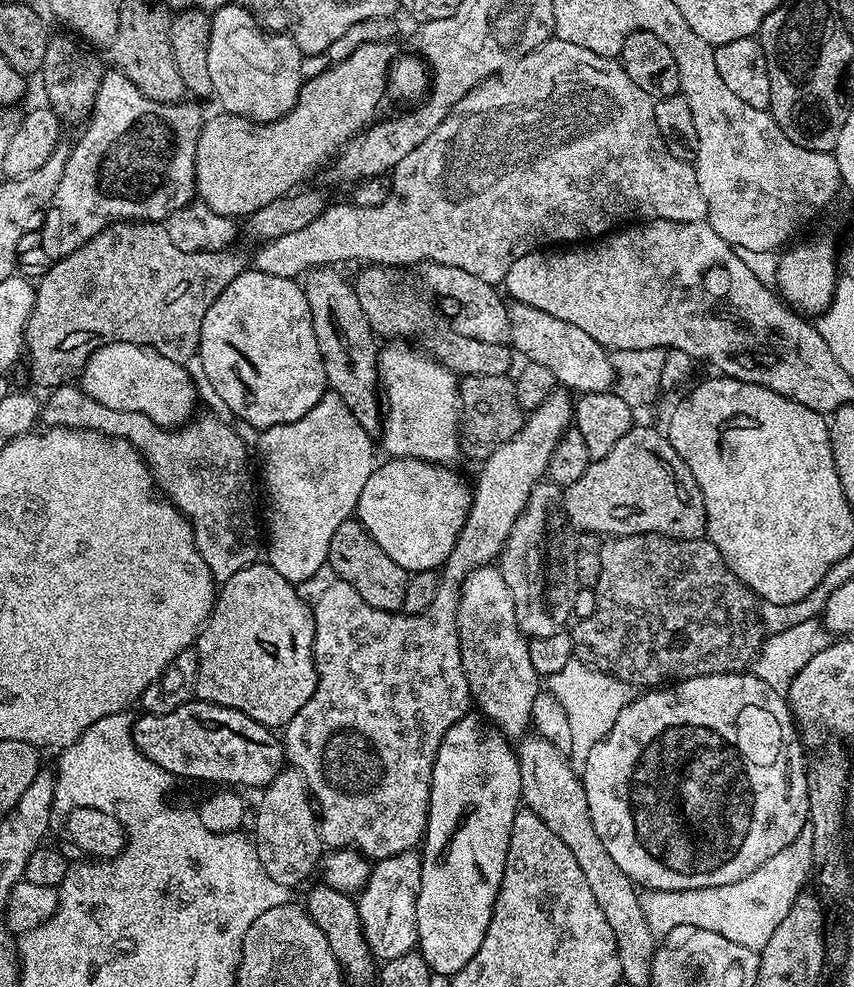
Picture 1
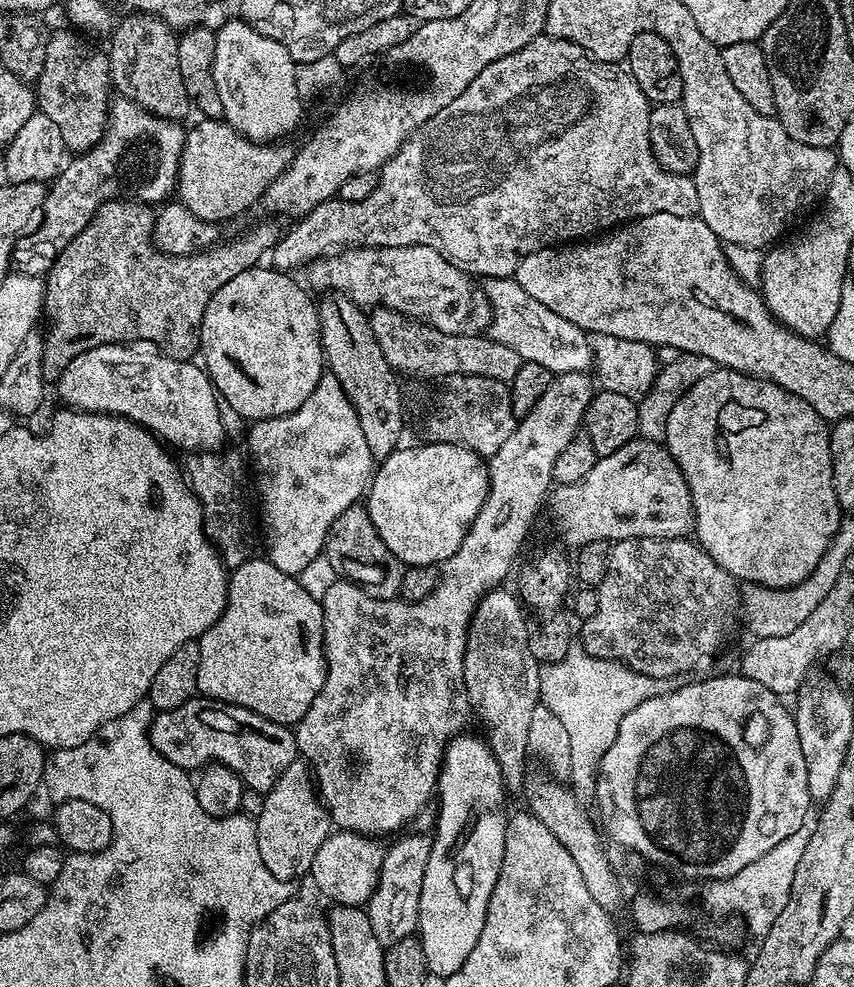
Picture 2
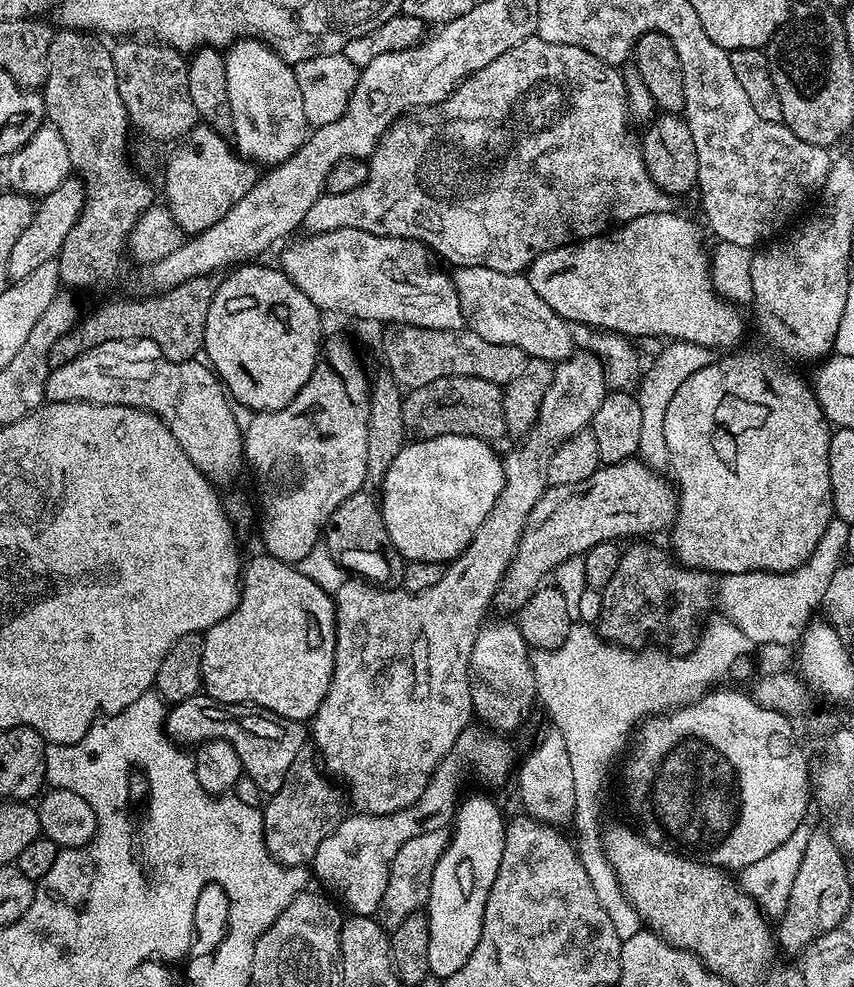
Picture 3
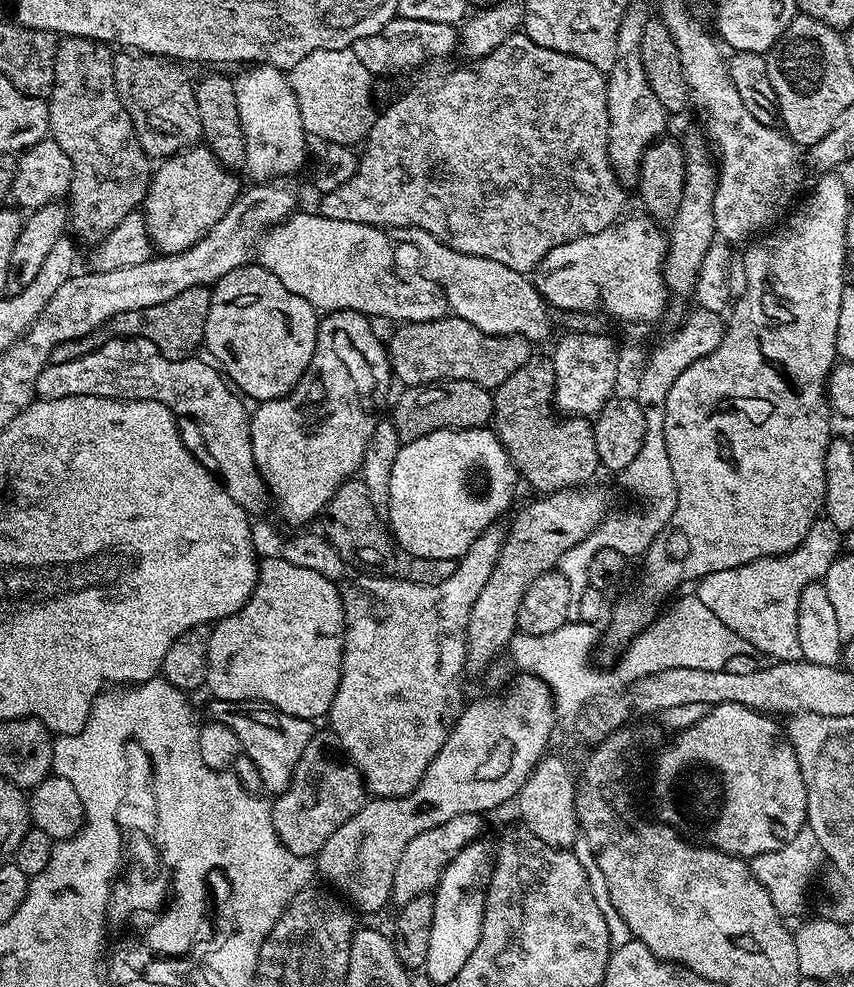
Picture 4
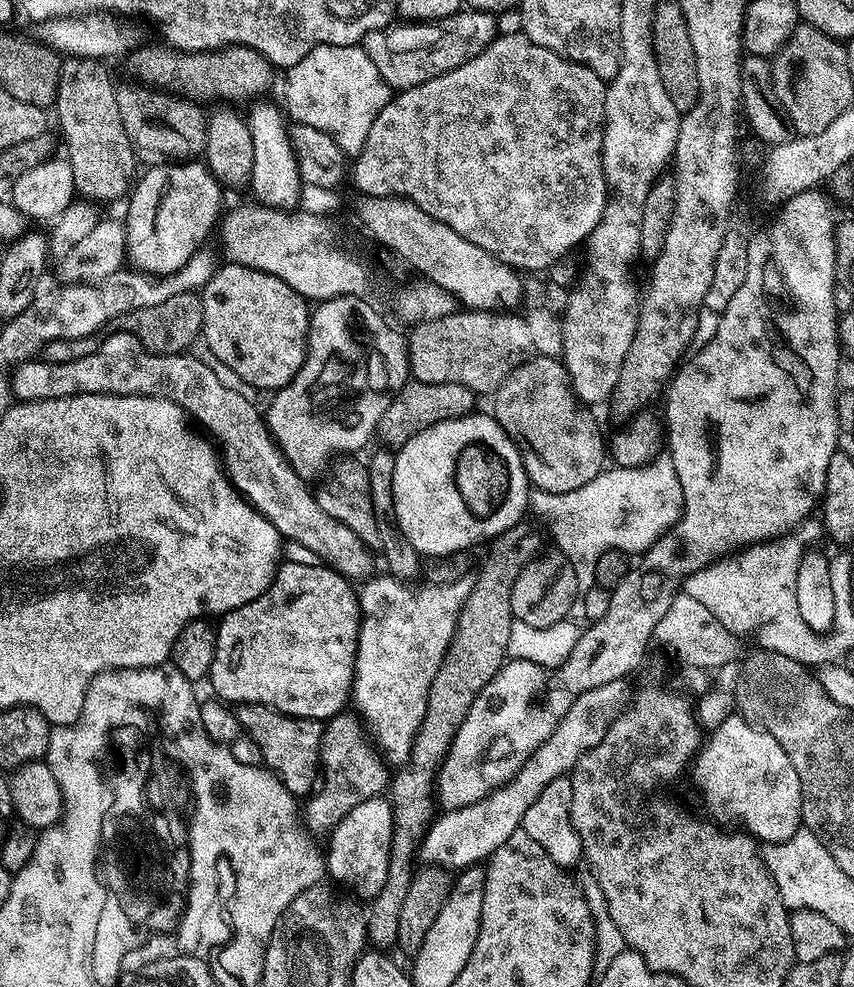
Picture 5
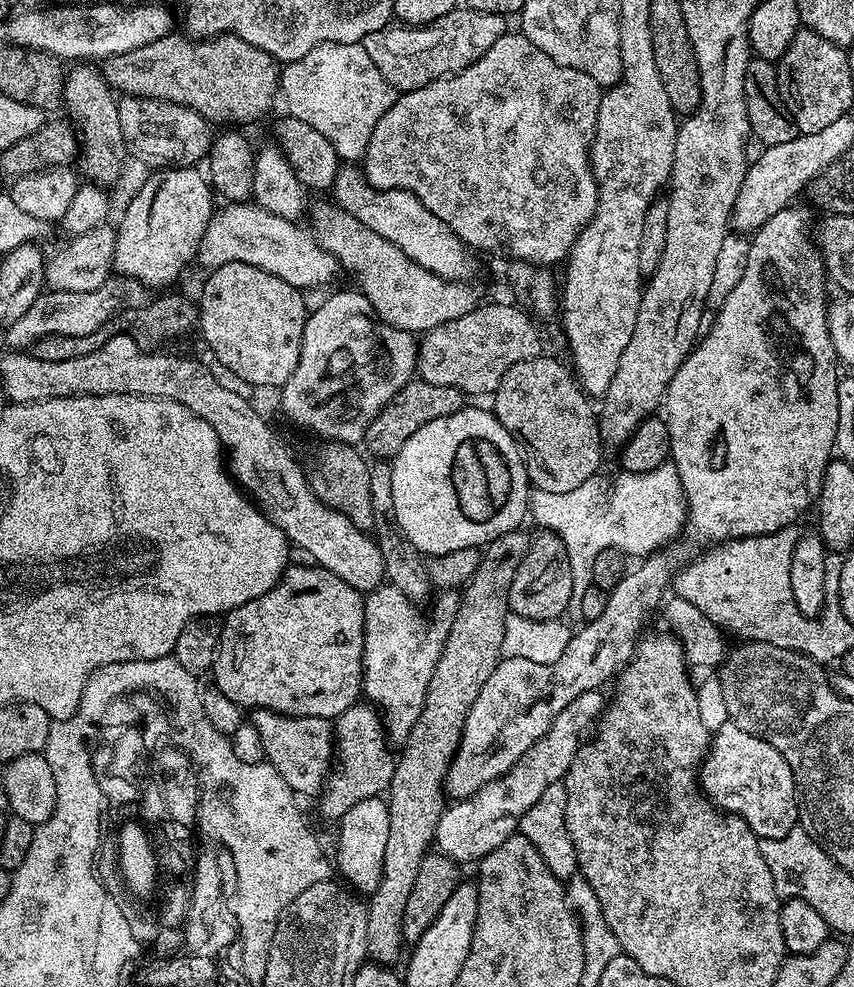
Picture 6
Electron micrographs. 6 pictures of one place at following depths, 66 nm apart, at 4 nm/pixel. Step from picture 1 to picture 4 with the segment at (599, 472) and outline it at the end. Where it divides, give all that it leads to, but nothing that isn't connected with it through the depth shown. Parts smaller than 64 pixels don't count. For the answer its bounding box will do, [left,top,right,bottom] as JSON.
[466,487,609,673]

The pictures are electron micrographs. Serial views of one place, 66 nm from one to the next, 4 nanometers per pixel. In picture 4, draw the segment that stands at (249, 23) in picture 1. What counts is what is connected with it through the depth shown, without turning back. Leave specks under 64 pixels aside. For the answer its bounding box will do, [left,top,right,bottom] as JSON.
[234,63,306,182]

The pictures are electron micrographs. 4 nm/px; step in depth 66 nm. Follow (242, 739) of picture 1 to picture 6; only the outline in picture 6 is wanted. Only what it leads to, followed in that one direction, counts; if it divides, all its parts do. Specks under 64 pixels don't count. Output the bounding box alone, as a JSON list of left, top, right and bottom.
[250,708,334,793]

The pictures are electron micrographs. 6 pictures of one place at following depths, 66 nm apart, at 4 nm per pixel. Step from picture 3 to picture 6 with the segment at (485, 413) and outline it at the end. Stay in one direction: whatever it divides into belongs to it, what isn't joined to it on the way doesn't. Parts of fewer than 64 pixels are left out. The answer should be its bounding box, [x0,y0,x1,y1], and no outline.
[363,378,466,458]

